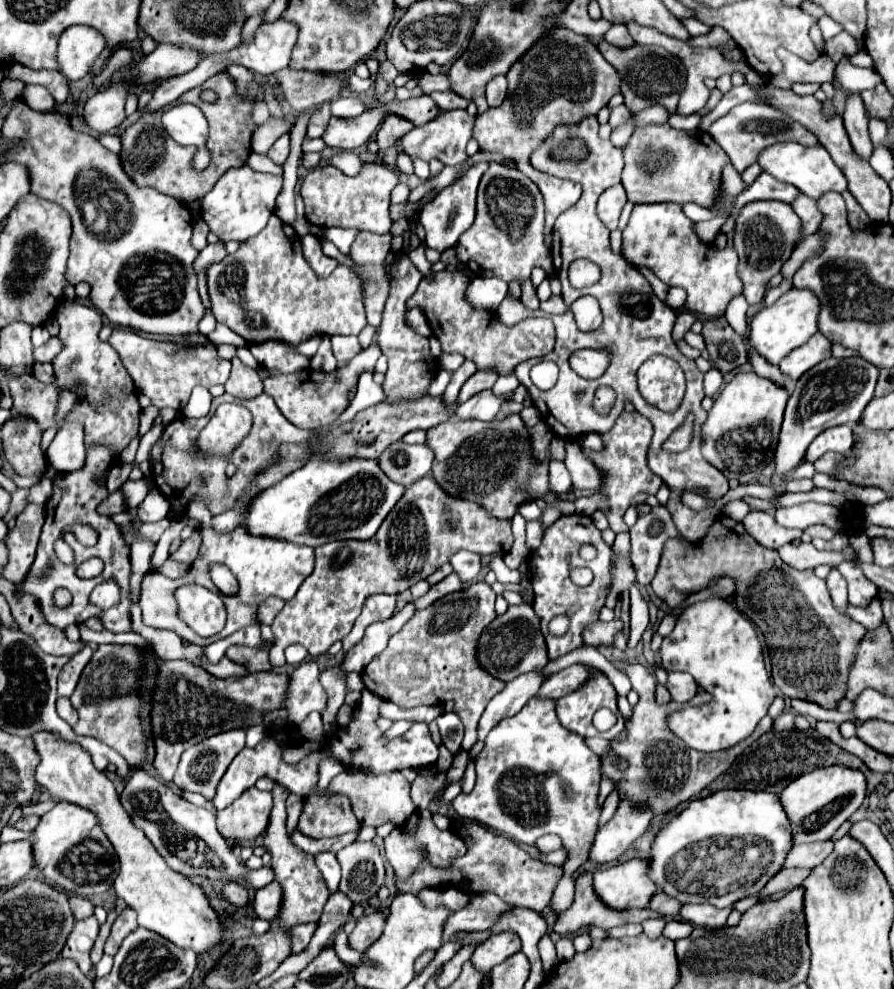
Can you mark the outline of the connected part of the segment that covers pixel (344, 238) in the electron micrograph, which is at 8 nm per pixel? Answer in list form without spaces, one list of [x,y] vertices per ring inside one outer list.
[[[327,228],[327,230],[323,230],[323,238],[333,242],[343,254],[349,252],[349,246],[353,244],[355,234],[359,234],[359,230],[353,230],[353,228]]]

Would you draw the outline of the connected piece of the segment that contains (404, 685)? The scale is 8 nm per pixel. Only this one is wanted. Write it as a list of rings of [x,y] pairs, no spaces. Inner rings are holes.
[[[475,582],[461,592],[439,598],[425,610],[417,610],[415,616],[391,636],[387,650],[365,666],[361,672],[365,688],[403,708],[453,700],[453,712],[465,726],[463,750],[469,752],[477,742],[477,722],[483,708],[505,688],[505,684],[495,680],[477,660],[479,636],[497,616],[495,598],[497,594],[487,582]]]

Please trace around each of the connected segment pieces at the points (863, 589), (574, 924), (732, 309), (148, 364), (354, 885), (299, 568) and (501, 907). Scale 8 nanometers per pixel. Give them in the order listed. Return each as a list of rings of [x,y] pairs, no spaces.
[[[839,562],[835,564],[835,570],[843,574],[843,578],[849,584],[849,602],[855,606],[867,606],[871,598],[877,594],[877,586],[865,578],[863,570],[853,562]]]
[[[585,872],[575,882],[575,902],[569,910],[565,910],[555,924],[555,932],[569,934],[579,930],[581,926],[595,924],[603,930],[609,930],[613,926],[621,926],[627,922],[643,922],[647,918],[657,918],[659,914],[651,912],[649,908],[633,908],[631,912],[615,912],[613,908],[607,908],[599,896],[595,896],[595,888],[591,884],[593,874]]]
[[[737,296],[737,298],[733,298],[733,300],[729,302],[727,312],[725,312],[727,322],[745,338],[745,342],[747,342],[747,318],[745,318],[747,308],[749,308],[749,306],[747,306],[745,298],[743,298],[743,296]]]
[[[115,328],[111,332],[109,344],[119,352],[125,370],[135,382],[135,388],[143,392],[157,408],[173,408],[177,412],[183,410],[195,386],[209,388],[215,384],[225,384],[231,370],[231,362],[223,360],[213,344],[183,346],[173,342],[159,342],[143,338],[137,332],[123,328]]]
[[[353,842],[337,852],[337,860],[343,870],[339,892],[347,894],[353,904],[367,904],[377,896],[385,882],[385,866],[373,842]]]
[[[203,498],[193,500],[191,508],[187,508],[185,514],[201,530],[203,542],[201,542],[199,556],[193,562],[191,570],[181,580],[169,580],[167,582],[169,594],[173,594],[173,590],[181,584],[201,584],[207,590],[217,592],[215,584],[211,582],[211,574],[209,574],[213,564],[225,564],[227,568],[231,568],[231,572],[237,576],[237,582],[239,582],[239,596],[223,596],[223,602],[227,606],[227,624],[219,634],[215,634],[211,638],[199,638],[197,634],[193,634],[193,630],[177,618],[177,614],[175,614],[177,604],[169,604],[165,608],[165,616],[163,616],[165,628],[177,632],[183,640],[187,640],[191,644],[207,646],[207,644],[211,644],[219,638],[227,638],[229,634],[233,634],[235,630],[239,630],[247,624],[257,622],[257,606],[267,596],[279,596],[283,600],[293,598],[295,592],[299,590],[299,586],[303,584],[303,580],[311,574],[311,568],[315,566],[315,550],[307,548],[307,546],[301,546],[301,544],[287,544],[285,540],[263,540],[263,536],[247,536],[247,532],[243,532],[243,526],[237,526],[229,534],[217,534],[211,526],[213,516],[211,516],[209,506]]]
[[[475,894],[471,896],[471,904],[467,908],[455,912],[443,930],[443,940],[449,940],[453,932],[459,930],[479,930],[487,932],[491,930],[491,924],[499,918],[499,914],[507,914],[513,908],[513,904],[507,904],[499,900],[495,894]]]

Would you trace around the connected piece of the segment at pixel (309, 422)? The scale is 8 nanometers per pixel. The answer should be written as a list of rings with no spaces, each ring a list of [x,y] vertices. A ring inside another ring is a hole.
[[[373,344],[367,350],[361,350],[347,366],[333,370],[329,374],[325,372],[315,372],[315,370],[303,370],[297,374],[287,374],[287,376],[275,376],[275,378],[267,378],[263,380],[263,392],[267,396],[271,396],[277,404],[277,408],[281,410],[281,414],[291,420],[291,424],[295,424],[297,428],[303,430],[315,430],[319,426],[331,424],[333,420],[337,420],[337,416],[347,408],[347,390],[359,380],[359,374],[367,368],[373,368],[377,358],[381,356],[379,348]]]

